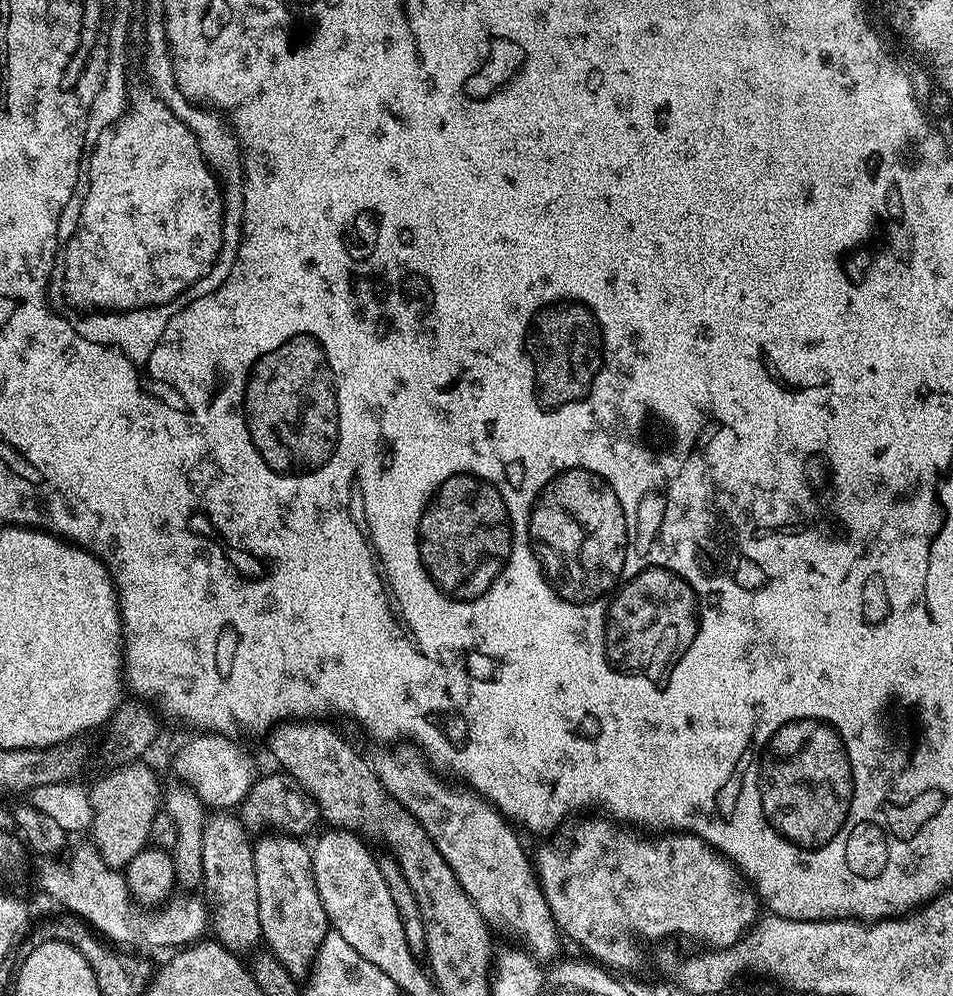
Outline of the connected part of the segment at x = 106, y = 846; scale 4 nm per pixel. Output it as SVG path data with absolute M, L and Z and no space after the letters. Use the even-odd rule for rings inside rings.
M133 762L113 769L113 772L106 773L93 788L90 788L90 837L92 836L91 843L100 853L100 857L111 868L123 870L127 868L130 858L142 851L149 841L151 824L162 804L162 784L160 788L155 770L147 768L144 762Z

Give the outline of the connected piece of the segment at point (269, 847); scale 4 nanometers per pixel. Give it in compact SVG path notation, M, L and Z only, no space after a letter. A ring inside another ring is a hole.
M264 834L259 841L258 839L253 843L252 853L254 854L254 879L258 881L258 922L260 923L260 934L263 943L266 945L267 951L274 954L274 958L278 958L278 962L282 962L282 966L286 966L286 970L294 977L307 977L314 958L320 949L320 943L325 934L330 930L327 914L322 908L322 899L318 896L318 889L314 882L314 870L311 868L311 854L309 852L309 845L303 839L287 834Z

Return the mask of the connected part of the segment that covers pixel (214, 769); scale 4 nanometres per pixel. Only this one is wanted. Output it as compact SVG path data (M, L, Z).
M219 734L196 735L200 736L194 737L176 756L176 772L180 775L177 777L192 789L205 809L235 809L258 778L255 762L235 744L235 739Z

